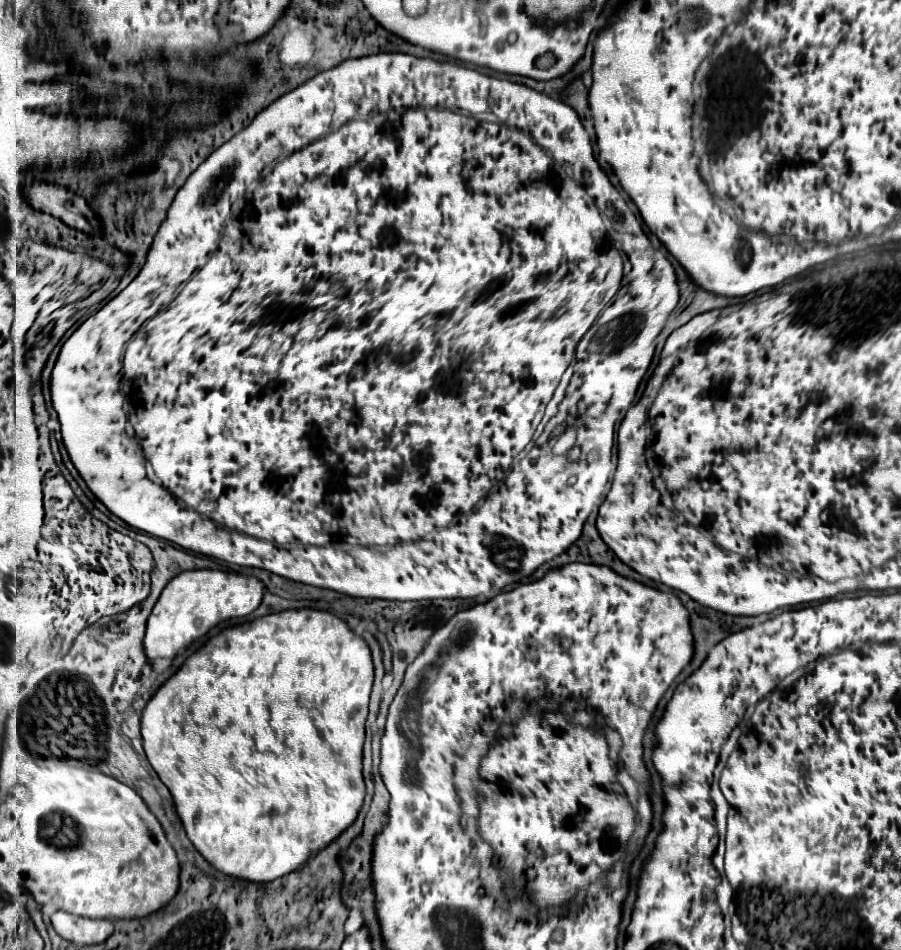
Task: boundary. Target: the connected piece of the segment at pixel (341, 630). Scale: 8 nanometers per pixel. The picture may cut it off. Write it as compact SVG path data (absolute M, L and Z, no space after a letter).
M298 608L282 610L256 618L246 624L236 624L224 628L212 636L204 646L190 654L184 664L172 674L150 698L142 712L142 740L148 762L156 770L158 778L172 792L176 812L186 828L188 838L196 850L220 872L228 876L238 876L250 882L270 882L292 870L304 866L304 860L312 852L326 848L336 840L358 816L364 800L364 780L362 780L362 744L364 744L364 722L368 716L368 698L374 682L372 652L366 640L354 634L344 620L330 612Z

